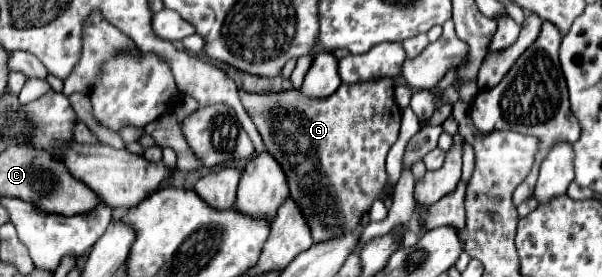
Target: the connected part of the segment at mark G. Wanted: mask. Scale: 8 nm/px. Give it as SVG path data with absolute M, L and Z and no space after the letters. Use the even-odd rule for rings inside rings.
M381 79L377 83L357 83L357 87L341 83L341 87L329 95L329 99L309 99L301 95L301 89L279 93L239 91L239 99L261 133L267 151L277 159L287 177L289 197L299 205L303 217L307 219L313 243L355 233L361 215L371 209L373 201L385 201L393 195L385 171L385 157L399 137L401 123L401 109L395 103L393 89L393 79Z

